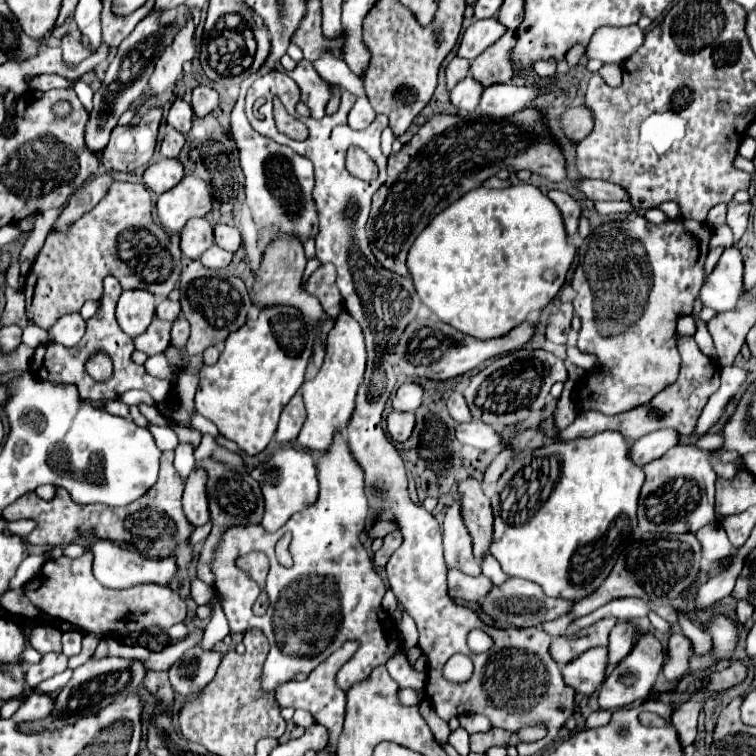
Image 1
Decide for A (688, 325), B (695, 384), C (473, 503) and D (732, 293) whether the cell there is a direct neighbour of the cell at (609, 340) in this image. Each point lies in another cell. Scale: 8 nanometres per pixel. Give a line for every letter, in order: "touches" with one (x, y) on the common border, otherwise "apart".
A: touches (678, 320)
B: touches (653, 397)
C: apart
D: touches (701, 286)

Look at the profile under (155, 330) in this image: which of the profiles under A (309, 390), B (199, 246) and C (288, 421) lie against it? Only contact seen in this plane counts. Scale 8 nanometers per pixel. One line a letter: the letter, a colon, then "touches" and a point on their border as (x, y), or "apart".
A: apart
B: apart
C: apart

